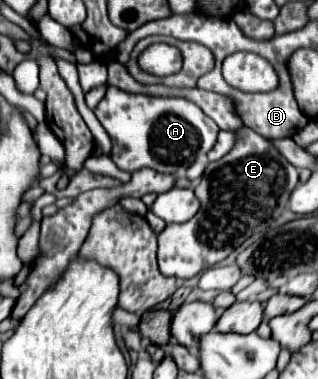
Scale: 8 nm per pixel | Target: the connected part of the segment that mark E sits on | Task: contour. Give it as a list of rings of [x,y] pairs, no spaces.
[[[247,127],[237,129],[237,139],[231,151],[223,159],[209,163],[201,177],[201,183],[195,187],[195,193],[201,199],[199,213],[191,217],[187,223],[165,225],[165,229],[157,235],[159,237],[159,271],[167,277],[191,279],[197,273],[209,269],[211,265],[223,261],[245,239],[265,231],[271,225],[271,221],[275,221],[287,209],[291,191],[297,187],[297,183],[299,183],[299,169],[293,167],[265,137],[261,137],[259,133]]]

